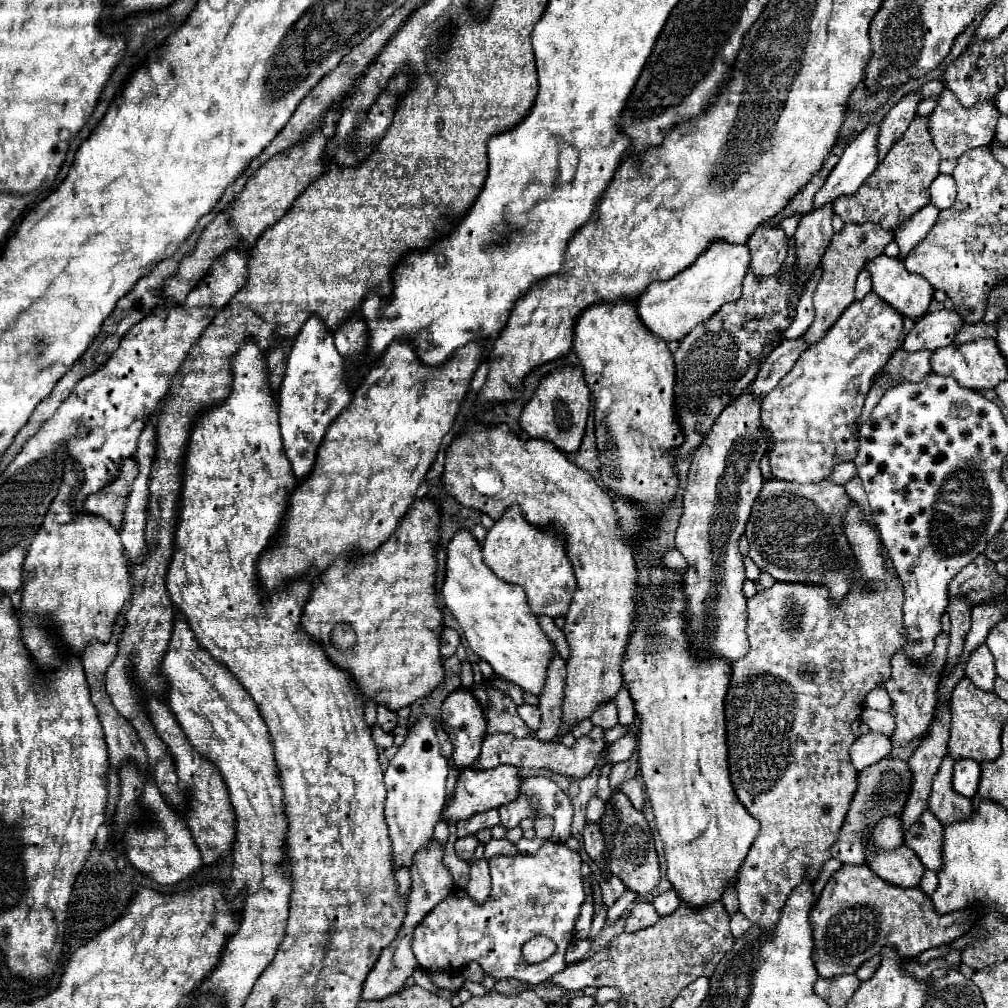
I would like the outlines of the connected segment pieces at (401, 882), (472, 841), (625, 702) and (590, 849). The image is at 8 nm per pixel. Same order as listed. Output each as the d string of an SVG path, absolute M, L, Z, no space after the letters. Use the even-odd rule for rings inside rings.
M401 867L398 870L396 870L395 875L400 895L407 897L410 893L410 888L412 883L410 870L405 867Z
M466 835L466 837L458 837L456 843L454 843L454 849L456 849L456 855L464 861L470 861L474 851L478 847L478 837L476 835Z
M624 687L614 697L614 703L616 703L618 713L620 713L620 725L630 725L634 721L634 703L630 699L630 693Z
M588 823L584 827L584 849L586 853L598 863L598 867L602 869L602 853L604 853L604 837L602 837L602 831L600 831L600 823Z

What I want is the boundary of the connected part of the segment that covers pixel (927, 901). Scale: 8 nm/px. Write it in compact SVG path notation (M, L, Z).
M842 865L824 885L820 899L816 901L814 909L810 911L810 923L814 925L814 965L820 977L836 977L844 973L856 973L856 969L868 961L870 957L878 955L884 945L892 945L898 949L902 957L918 957L922 951L952 943L966 935L970 927L978 921L980 909L970 907L962 911L964 917L956 917L956 913L940 915L936 913L932 899L920 887L898 887L886 883L882 877L870 873L868 865Z

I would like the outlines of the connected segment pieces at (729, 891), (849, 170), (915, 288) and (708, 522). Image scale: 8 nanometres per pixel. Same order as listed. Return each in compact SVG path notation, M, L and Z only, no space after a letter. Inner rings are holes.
M732 883L726 885L724 895L722 895L722 901L724 901L724 907L726 907L726 911L728 911L730 915L738 911L738 895L736 895L736 889L734 889Z
M870 123L844 149L840 161L814 197L814 207L822 207L840 195L852 195L878 165L880 123Z
M880 255L878 259L868 261L866 269L872 275L872 289L896 311L910 319L920 319L928 313L934 289L926 279L908 273L906 267L902 267L902 261Z
M746 389L734 399L734 403L730 403L720 415L718 419L714 421L712 429L708 431L708 435L704 437L704 441L700 443L700 447L694 451L692 455L692 463L690 463L690 473L688 473L688 487L684 489L684 513L680 517L680 525L678 525L678 531L676 531L676 549L686 557L688 561L688 569L684 573L684 581L682 581L682 591L684 591L684 601L686 601L686 609L684 609L684 623L686 623L686 637L688 637L688 651L694 659L702 657L702 659L714 659L714 657L720 657L720 659L728 659L728 661L734 661L734 659L742 659L748 655L748 649L750 649L750 643L748 643L748 635L746 635L746 597L742 593L742 585L746 581L744 577L744 563L742 563L742 553L738 549L738 539L740 535L744 533L744 527L746 527L746 521L750 517L750 509L762 489L762 483L764 483L764 477L760 473L760 457L762 453L766 451L766 441L762 437L762 433L758 431L760 427L760 401L758 399L752 399Z

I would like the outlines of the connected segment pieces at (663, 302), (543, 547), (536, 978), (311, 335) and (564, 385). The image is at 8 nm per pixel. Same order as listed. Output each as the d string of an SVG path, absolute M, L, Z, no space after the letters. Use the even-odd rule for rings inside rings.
M710 243L706 251L668 281L654 281L638 299L638 315L642 323L666 341L680 341L694 325L710 319L724 303L742 295L742 279L750 267L750 249L746 243Z
M512 505L504 511L504 515L494 523L492 529L488 529L486 539L482 541L482 555L484 563L506 583L516 583L520 585L526 595L528 595L528 605L536 615L548 615L548 617L558 617L566 615L568 605L572 601L572 595L576 591L576 577L572 573L572 565L566 555L566 543L560 535L556 535L554 529L540 529L528 523L520 511L518 505Z
M544 843L536 855L494 855L488 863L492 893L482 905L470 897L462 897L462 891L456 891L456 895L452 891L418 923L412 939L418 965L452 971L476 961L494 979L514 977L532 985L552 979L568 965L564 955L574 939L574 925L584 903L580 855L564 843ZM536 935L552 939L556 953L542 963L528 965L522 959L522 945Z
M312 315L300 335L294 339L284 381L280 385L280 429L282 429L282 443L284 451L292 463L294 475L304 479L310 475L318 445L322 443L330 423L350 405L352 391L346 385L346 371L344 359L334 347L334 339L326 323Z
M562 365L540 379L534 395L520 413L520 427L536 439L554 443L560 451L576 451L584 437L590 409L590 389L576 365Z

